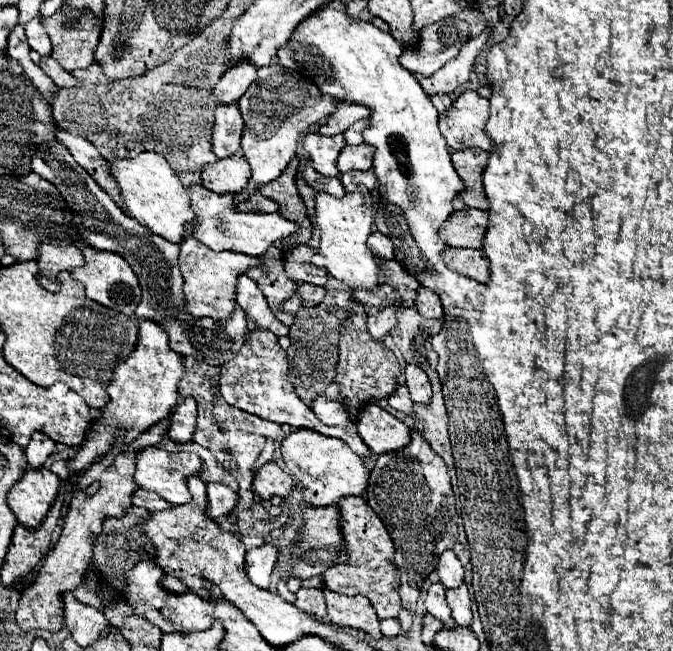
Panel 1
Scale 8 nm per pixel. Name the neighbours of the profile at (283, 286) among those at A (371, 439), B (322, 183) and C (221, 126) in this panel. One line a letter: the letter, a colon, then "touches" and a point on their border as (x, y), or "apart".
A: apart
B: apart
C: apart

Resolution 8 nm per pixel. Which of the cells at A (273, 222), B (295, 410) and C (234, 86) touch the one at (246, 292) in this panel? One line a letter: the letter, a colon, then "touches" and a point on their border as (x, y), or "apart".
A: apart
B: touches (265, 328)
C: apart

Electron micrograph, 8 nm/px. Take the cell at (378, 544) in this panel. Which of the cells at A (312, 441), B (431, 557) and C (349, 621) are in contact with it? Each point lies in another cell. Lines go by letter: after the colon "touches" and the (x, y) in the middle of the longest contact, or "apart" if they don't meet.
A: touches (348, 495)
B: touches (393, 546)
C: touches (357, 594)

